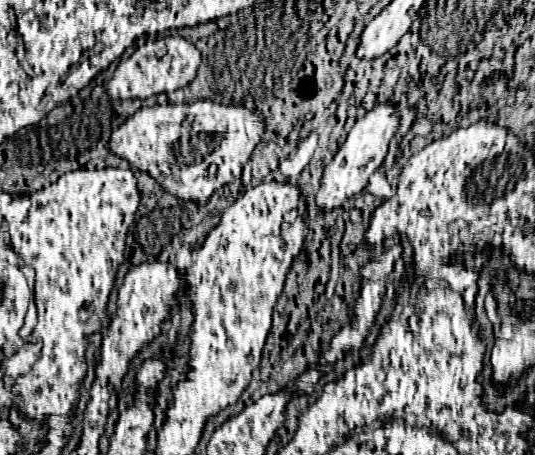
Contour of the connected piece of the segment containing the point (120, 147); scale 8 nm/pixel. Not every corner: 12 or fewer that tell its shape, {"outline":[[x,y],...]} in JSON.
{"outline":[[207,100],[137,110],[105,148],[205,206],[265,122]]}

